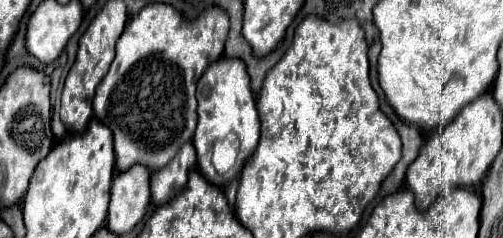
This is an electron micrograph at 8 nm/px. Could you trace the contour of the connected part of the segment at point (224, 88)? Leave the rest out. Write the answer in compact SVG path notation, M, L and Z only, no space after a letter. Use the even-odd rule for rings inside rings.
M232 57L214 61L214 65L210 65L210 69L206 69L206 73L202 75L202 81L198 81L196 99L198 99L198 127L196 127L192 143L194 143L196 155L198 155L198 169L210 183L222 187L242 171L244 161L256 149L258 137L260 137L260 121L258 121L258 113L256 113L256 101L254 101L252 89L250 89L250 77L246 73L244 61L232 59ZM228 135L234 135L236 141L240 141L240 151L238 151L236 165L226 175L220 175L212 167L212 161L210 161L212 145L214 145L214 141L226 139Z

